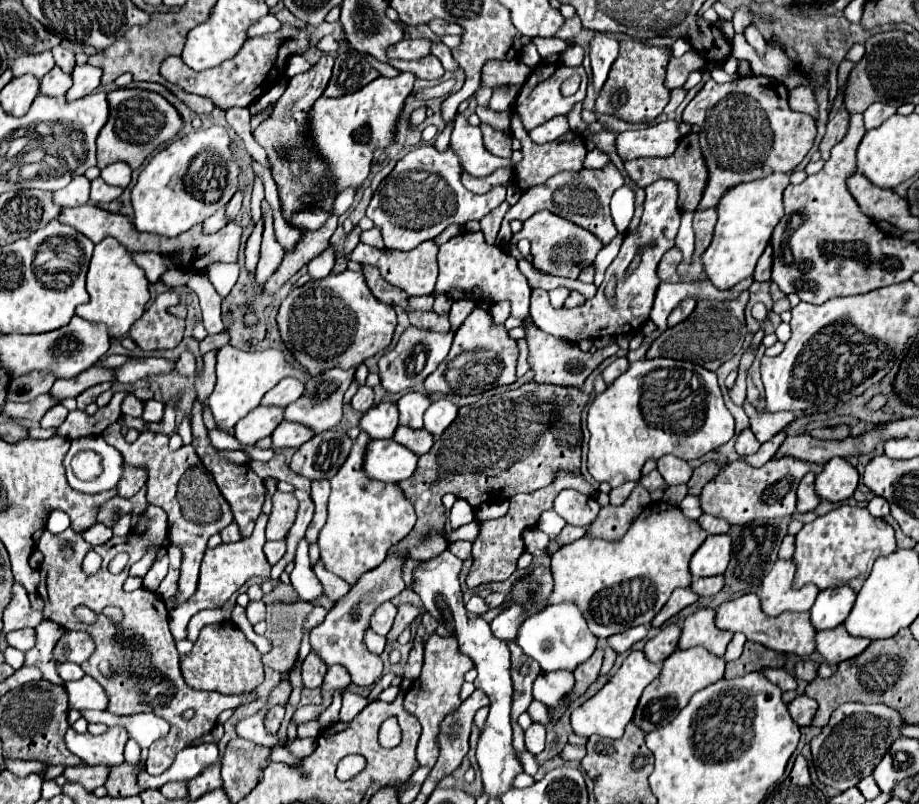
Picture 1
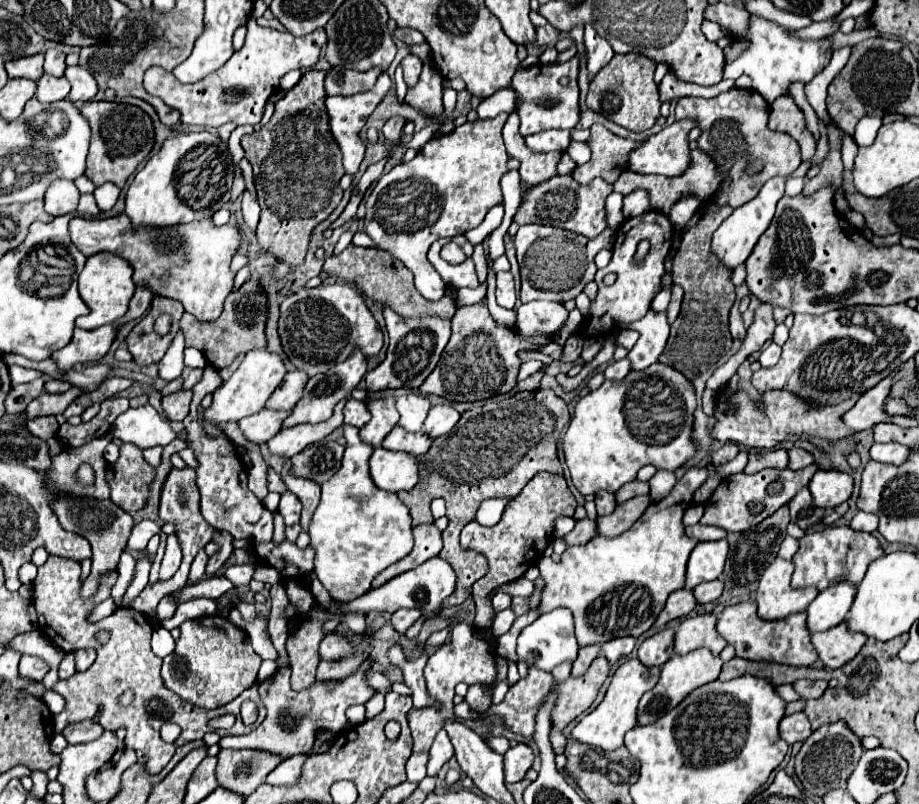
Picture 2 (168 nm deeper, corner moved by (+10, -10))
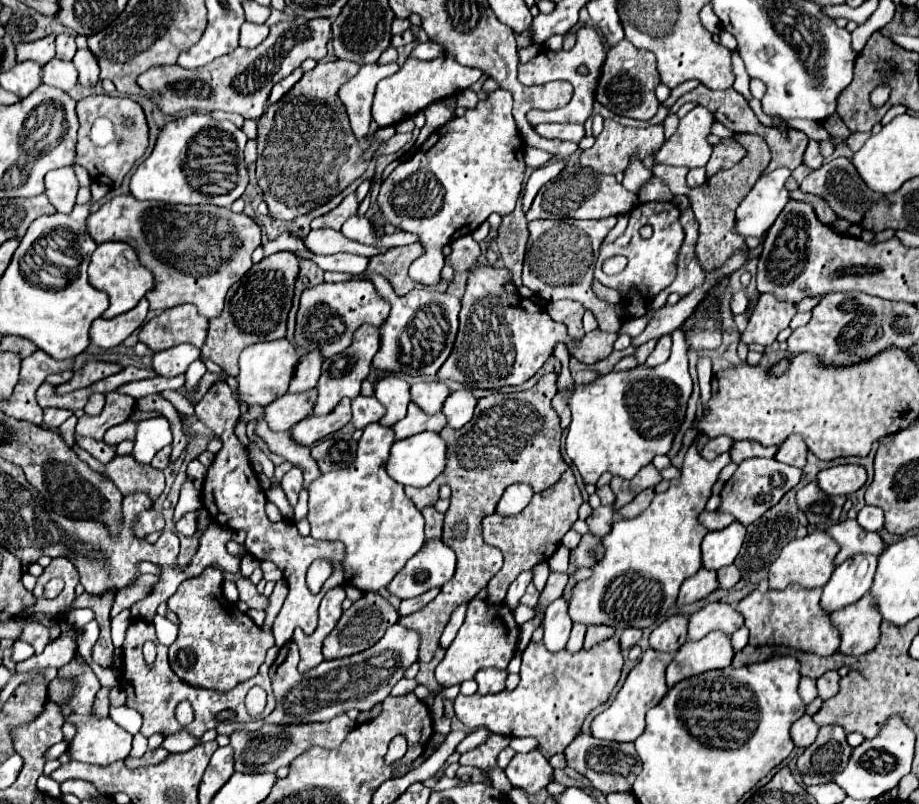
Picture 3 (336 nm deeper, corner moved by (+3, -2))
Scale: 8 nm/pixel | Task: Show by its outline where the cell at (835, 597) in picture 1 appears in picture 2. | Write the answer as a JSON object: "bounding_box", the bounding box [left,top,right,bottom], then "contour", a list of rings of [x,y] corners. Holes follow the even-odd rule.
{"bounding_box":[807,582,857,632],"contour":[[[839,582],[823,592],[807,608],[807,626],[811,632],[823,632],[845,620],[857,588],[849,582]]]}

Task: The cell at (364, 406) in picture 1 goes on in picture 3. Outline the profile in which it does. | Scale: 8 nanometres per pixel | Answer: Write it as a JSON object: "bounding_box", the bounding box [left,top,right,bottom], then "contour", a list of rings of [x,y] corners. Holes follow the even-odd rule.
{"bounding_box":[352,396,384,428],"contour":[[[356,396],[352,400],[352,424],[356,428],[364,428],[366,424],[378,422],[384,412],[384,406],[374,396]]]}

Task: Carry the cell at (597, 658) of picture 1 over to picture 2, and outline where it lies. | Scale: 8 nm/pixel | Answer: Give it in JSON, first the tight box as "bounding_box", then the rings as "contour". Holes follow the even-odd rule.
{"bounding_box":[571,644,601,676],"contour":[[[601,644],[581,646],[581,648],[579,648],[579,654],[577,654],[577,660],[573,662],[571,674],[573,674],[573,676],[581,676],[581,674],[589,668],[589,664],[593,662],[593,658],[599,656],[599,648],[601,648]]]}

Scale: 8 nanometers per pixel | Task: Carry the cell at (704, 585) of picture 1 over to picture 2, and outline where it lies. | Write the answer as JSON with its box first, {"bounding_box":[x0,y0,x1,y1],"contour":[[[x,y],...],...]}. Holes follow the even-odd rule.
{"bounding_box":[695,580,723,604],"contour":[[[713,580],[713,582],[703,582],[701,586],[695,586],[695,598],[705,604],[705,602],[713,602],[721,596],[723,592],[723,582],[721,580]]]}

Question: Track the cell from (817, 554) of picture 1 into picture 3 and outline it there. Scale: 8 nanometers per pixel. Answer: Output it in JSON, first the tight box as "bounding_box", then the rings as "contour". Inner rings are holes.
{"bounding_box":[826,520,886,566],"contour":[[[856,520],[838,522],[830,528],[826,528],[826,534],[832,536],[832,540],[840,546],[840,552],[834,558],[834,566],[842,564],[844,560],[848,560],[856,554],[880,556],[886,548],[886,544],[878,532],[868,532],[868,530],[860,528]]]}

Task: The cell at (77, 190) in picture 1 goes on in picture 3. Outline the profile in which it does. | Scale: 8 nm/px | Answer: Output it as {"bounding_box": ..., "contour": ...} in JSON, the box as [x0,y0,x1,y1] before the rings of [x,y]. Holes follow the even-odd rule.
{"bounding_box":[46,166,78,214],"contour":[[[70,166],[46,174],[46,196],[58,212],[68,214],[76,204],[76,194],[78,194],[78,180]]]}

